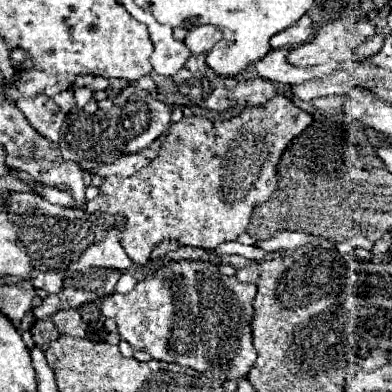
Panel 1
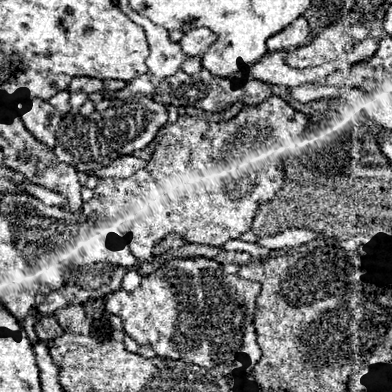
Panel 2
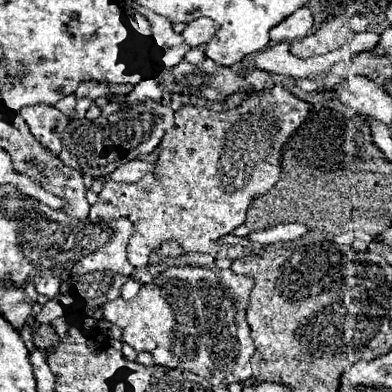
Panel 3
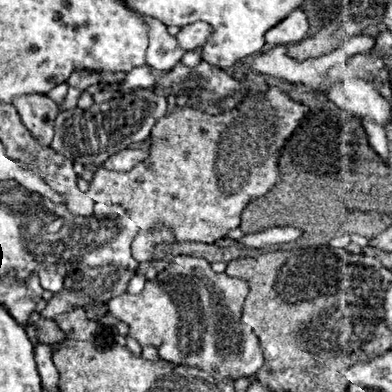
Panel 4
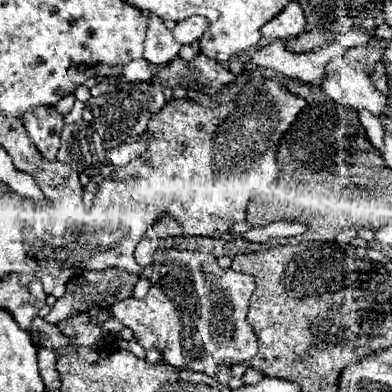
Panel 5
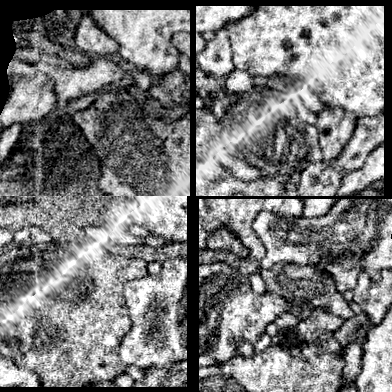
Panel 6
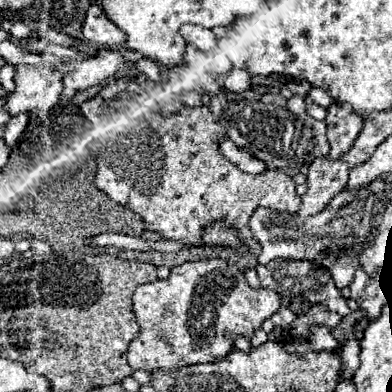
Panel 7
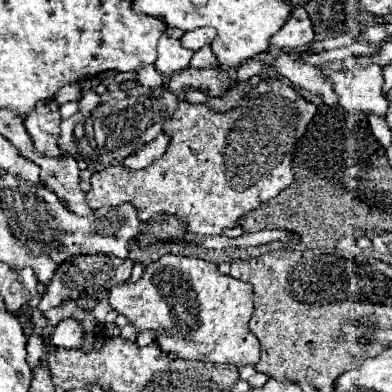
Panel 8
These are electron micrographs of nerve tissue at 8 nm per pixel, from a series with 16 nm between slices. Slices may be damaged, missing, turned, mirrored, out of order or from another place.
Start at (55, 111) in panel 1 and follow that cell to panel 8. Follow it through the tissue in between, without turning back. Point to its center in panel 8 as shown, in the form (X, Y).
(44, 125)

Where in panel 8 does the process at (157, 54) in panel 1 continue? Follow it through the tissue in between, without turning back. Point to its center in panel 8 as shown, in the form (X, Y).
(172, 58)

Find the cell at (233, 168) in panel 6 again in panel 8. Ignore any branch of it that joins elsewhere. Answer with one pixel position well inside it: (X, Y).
(149, 153)

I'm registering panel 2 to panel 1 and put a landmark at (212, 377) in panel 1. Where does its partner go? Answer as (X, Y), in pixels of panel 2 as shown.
(216, 375)

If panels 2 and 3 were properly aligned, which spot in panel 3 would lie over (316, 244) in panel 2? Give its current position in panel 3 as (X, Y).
(310, 239)

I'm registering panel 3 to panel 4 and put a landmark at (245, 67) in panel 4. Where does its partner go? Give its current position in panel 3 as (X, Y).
(249, 64)

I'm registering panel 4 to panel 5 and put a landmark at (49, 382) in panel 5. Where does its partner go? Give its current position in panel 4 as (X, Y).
(45, 377)

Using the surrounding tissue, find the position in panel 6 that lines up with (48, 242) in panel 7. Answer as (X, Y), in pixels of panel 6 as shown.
(48, 231)

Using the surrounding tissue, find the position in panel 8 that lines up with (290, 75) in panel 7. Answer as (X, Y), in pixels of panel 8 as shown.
(96, 72)

